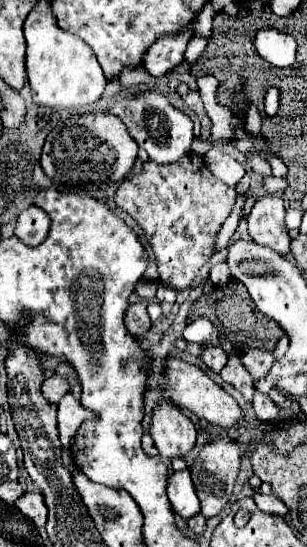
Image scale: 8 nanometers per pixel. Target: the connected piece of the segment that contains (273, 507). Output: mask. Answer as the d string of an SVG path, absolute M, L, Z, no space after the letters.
M256 492L254 494L254 502L256 502L256 506L262 510L262 512L270 512L270 514L278 514L278 516L286 516L288 514L288 510L286 510L286 506L282 506L282 502L278 500L278 498L274 498L274 494L260 494L260 492Z

